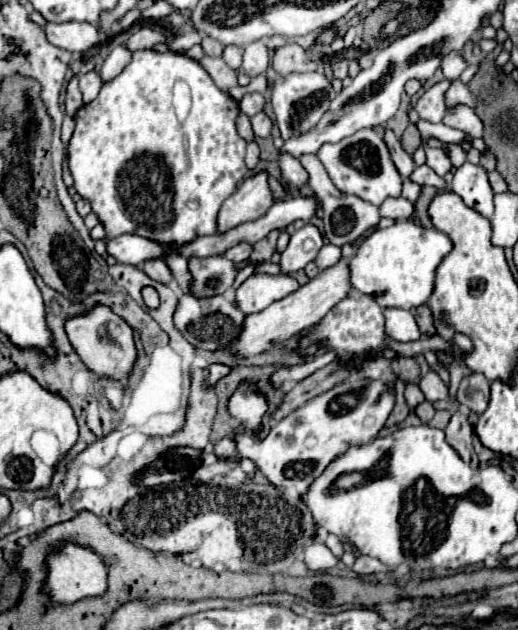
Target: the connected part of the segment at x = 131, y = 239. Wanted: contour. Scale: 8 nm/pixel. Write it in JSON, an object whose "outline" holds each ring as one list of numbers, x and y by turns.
{"outline":[[121,234,107,240,107,254,131,266,139,266,147,258,163,258,163,250,167,246,155,246,155,242,147,242,147,238,139,238,137,234]]}

